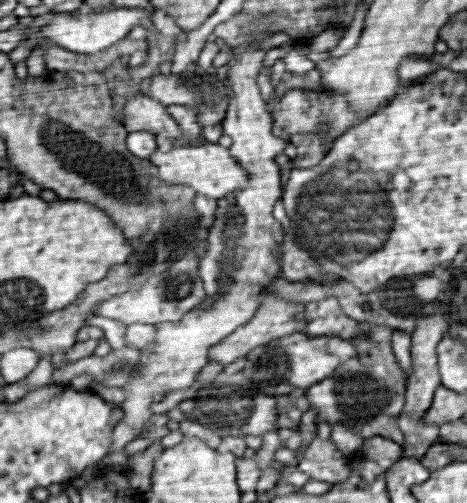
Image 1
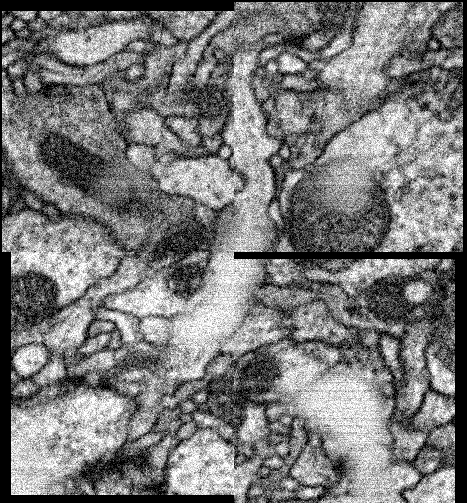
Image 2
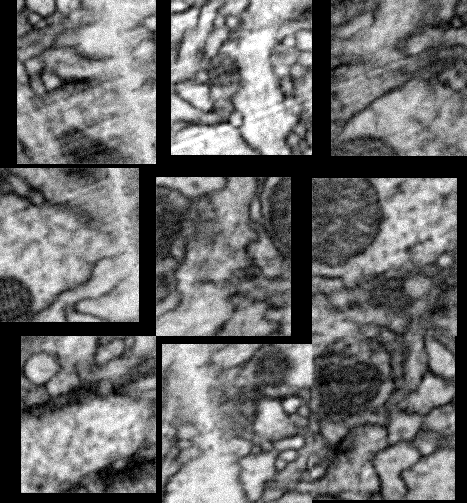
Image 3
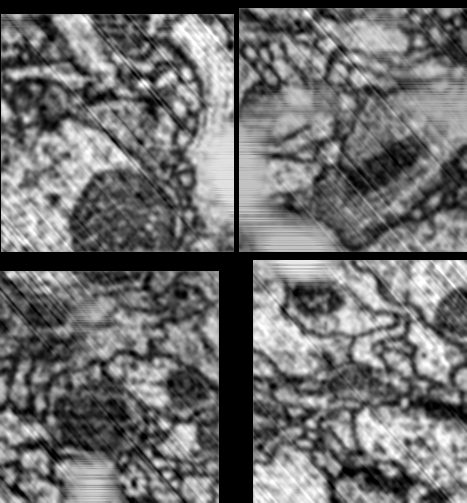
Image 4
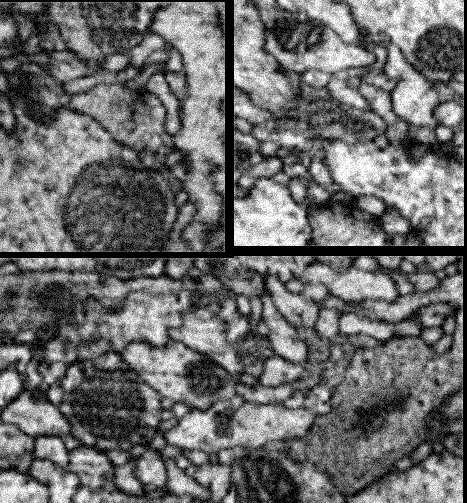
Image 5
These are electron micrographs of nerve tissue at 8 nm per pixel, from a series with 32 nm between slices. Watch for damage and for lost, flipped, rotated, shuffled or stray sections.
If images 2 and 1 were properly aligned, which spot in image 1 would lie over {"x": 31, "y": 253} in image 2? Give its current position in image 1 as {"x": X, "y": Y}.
{"x": 21, "y": 258}

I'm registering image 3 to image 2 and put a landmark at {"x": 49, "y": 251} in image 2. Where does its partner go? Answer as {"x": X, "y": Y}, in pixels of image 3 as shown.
{"x": 33, "y": 235}

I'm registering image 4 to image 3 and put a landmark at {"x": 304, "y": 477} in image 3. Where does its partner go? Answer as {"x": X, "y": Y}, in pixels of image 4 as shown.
{"x": 151, "y": 497}

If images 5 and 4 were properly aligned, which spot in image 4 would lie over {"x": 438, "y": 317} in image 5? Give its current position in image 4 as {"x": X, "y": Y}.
{"x": 447, "y": 69}

